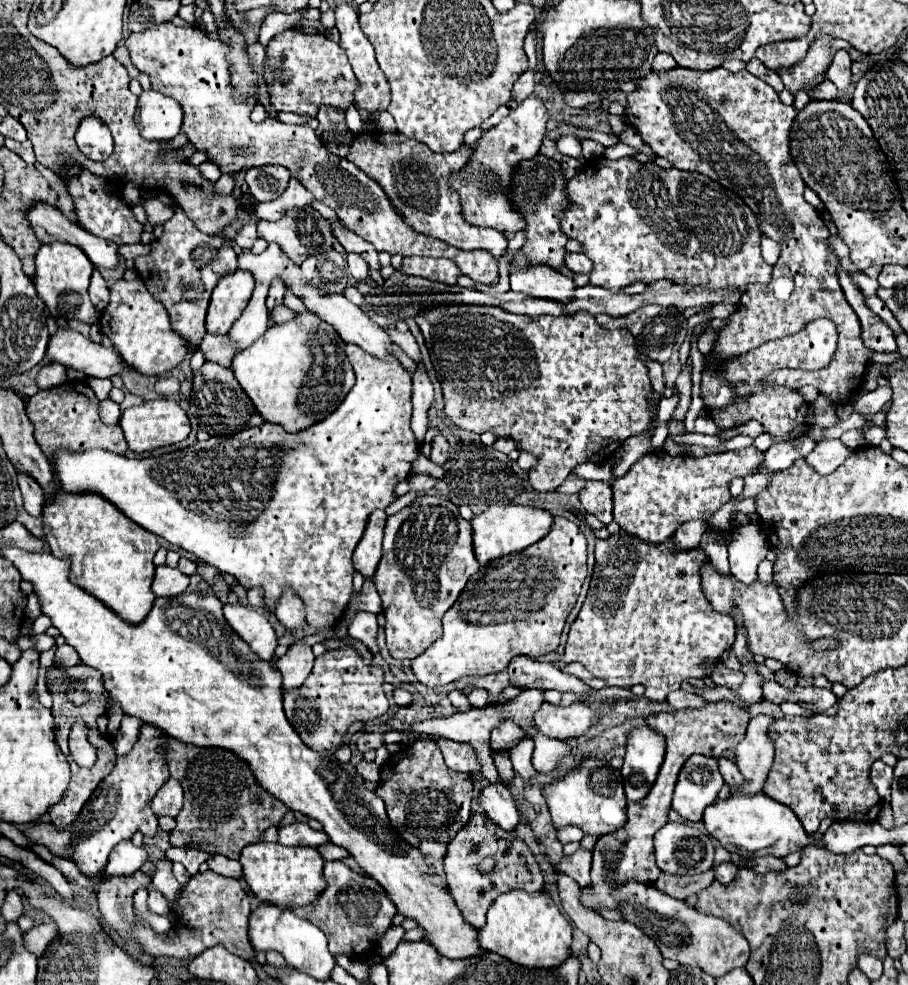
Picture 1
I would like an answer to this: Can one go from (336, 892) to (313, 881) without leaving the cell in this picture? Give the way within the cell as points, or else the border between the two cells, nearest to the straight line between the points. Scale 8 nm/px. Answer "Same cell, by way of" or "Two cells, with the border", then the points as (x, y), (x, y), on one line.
Two cells, with the border (293, 909), (313, 904), (318, 899), (318, 896), (327, 888), (327, 882), (323, 873), (325, 862)

